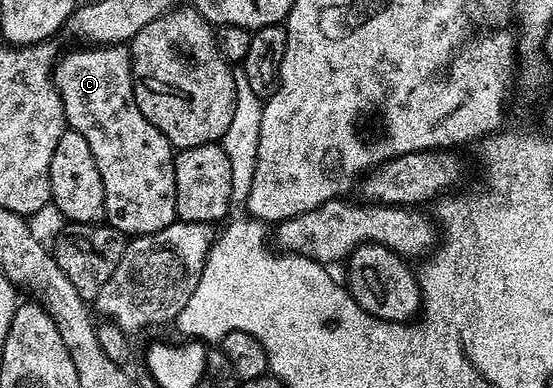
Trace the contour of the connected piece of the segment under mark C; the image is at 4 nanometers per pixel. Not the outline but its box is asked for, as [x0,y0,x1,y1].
[53,44,178,238]

